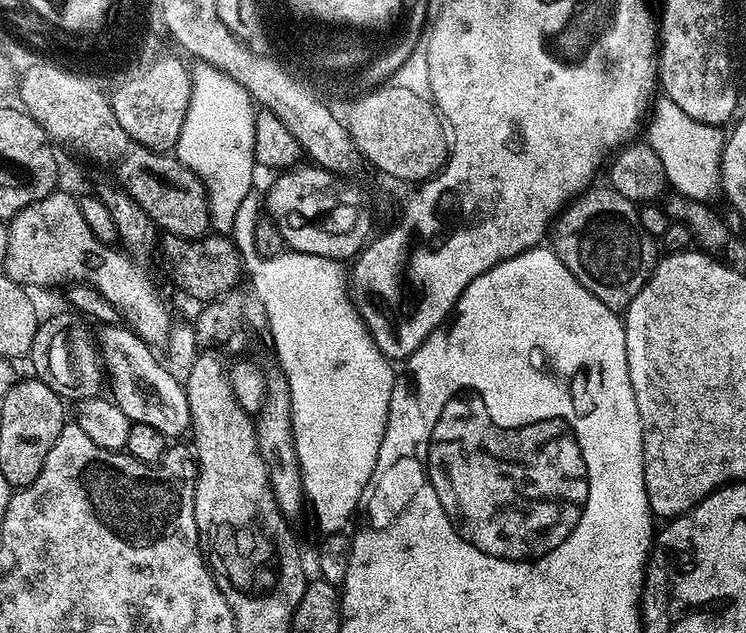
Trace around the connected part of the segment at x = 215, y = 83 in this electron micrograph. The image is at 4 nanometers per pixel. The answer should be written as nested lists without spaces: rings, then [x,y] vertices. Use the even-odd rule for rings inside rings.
[[[199,62],[193,63],[190,71],[192,74],[190,106],[186,110],[186,122],[182,122],[182,134],[176,143],[174,155],[199,176],[204,187],[208,189],[211,227],[217,233],[228,234],[236,224],[236,215],[239,214],[244,199],[252,192],[252,175],[258,172],[254,154],[254,118],[258,108],[252,95],[242,86],[238,86],[238,82],[230,78],[230,74],[222,74],[222,70]]]

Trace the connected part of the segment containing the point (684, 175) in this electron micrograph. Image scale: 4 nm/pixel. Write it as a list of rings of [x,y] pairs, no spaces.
[[[660,98],[656,105],[651,105],[652,121],[648,124],[646,142],[658,154],[664,167],[664,179],[675,191],[692,200],[711,201],[712,195],[720,188],[720,151],[724,149],[725,133],[715,124],[699,124],[690,114],[685,114],[681,108],[667,98]]]

